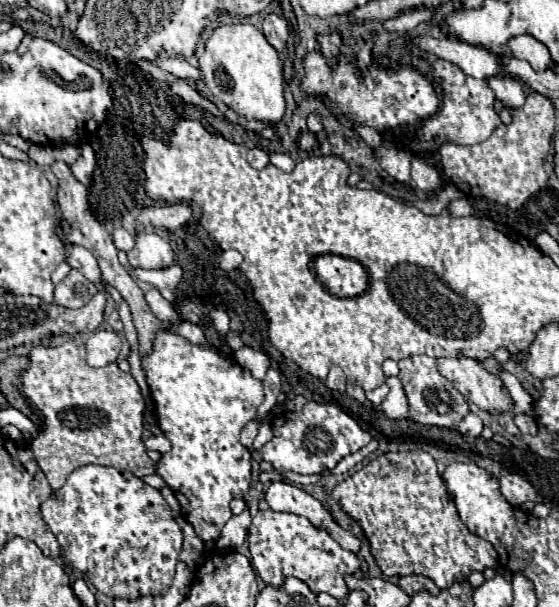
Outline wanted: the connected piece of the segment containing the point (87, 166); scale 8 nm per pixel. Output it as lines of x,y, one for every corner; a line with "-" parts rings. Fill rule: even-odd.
84,143
82,145
82,155
76,159
76,163
72,165
72,173
78,181
82,181
84,185
90,183
90,177
92,177
92,171
94,171
94,163
96,163
96,157
94,157
94,151
90,147
90,143

